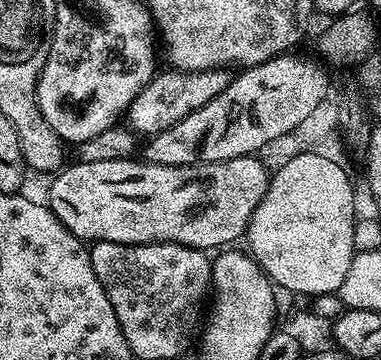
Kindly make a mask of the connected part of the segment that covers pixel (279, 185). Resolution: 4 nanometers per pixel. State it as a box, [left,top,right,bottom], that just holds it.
[246,153,356,296]

